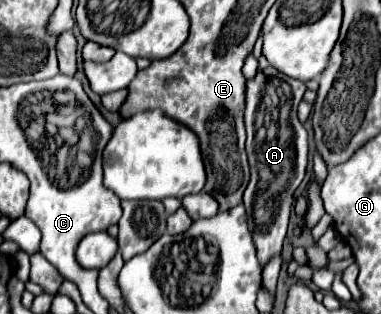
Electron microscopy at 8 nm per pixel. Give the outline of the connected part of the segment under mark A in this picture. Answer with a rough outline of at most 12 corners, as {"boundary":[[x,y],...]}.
{"boundary":[[246,83],[244,191],[262,265],[282,251],[308,163],[306,85]]}

